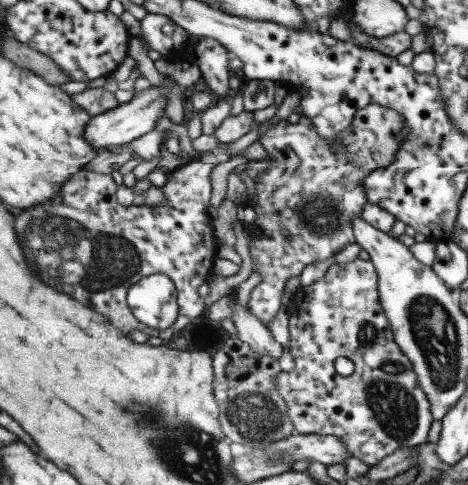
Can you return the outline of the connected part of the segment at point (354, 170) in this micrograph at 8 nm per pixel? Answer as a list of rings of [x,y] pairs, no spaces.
[[[370,104],[358,110],[344,133],[330,143],[326,143],[317,134],[313,123],[305,117],[300,117],[294,125],[286,119],[279,120],[276,124],[268,126],[264,135],[258,139],[266,152],[264,159],[270,161],[270,168],[266,168],[262,176],[253,179],[256,194],[250,196],[246,202],[257,215],[254,223],[246,226],[248,231],[254,231],[256,234],[249,236],[252,270],[259,272],[262,278],[251,291],[247,305],[264,324],[270,324],[274,320],[280,306],[280,296],[290,277],[298,277],[303,267],[334,256],[346,244],[355,242],[350,221],[358,217],[363,203],[366,202],[362,179],[366,173],[386,166],[394,159],[394,153],[401,142],[399,130],[402,127],[404,120],[394,110]]]

